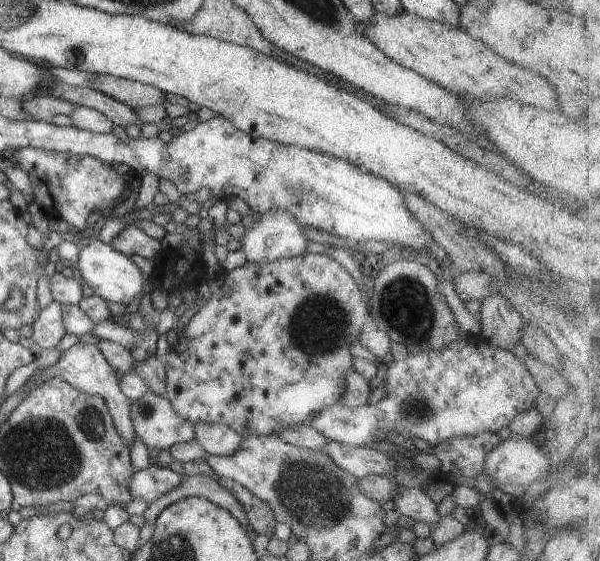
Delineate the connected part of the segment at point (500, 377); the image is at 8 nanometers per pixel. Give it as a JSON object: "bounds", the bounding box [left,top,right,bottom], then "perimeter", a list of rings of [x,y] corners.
{"bounds":[308,335,540,446],"perimeter":[[[463,335],[463,339],[451,342],[440,350],[419,352],[409,356],[394,357],[387,364],[385,376],[387,396],[370,407],[348,408],[339,402],[321,409],[315,419],[308,423],[317,433],[327,439],[351,446],[363,446],[385,439],[385,433],[396,431],[405,438],[419,437],[429,445],[433,445],[460,435],[473,435],[482,431],[495,432],[507,426],[509,421],[523,409],[532,407],[531,404],[540,391],[527,367],[511,351],[494,348],[479,337]]]}

